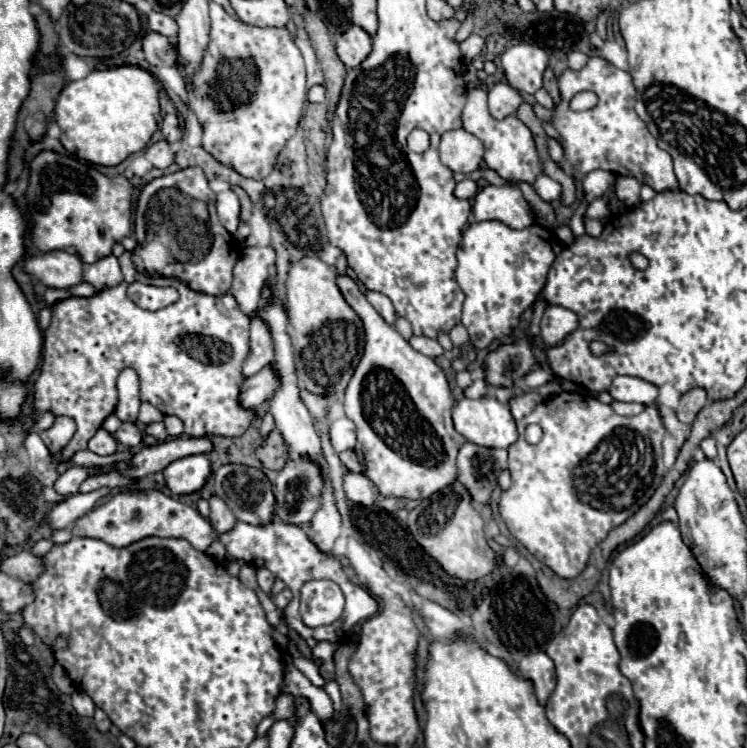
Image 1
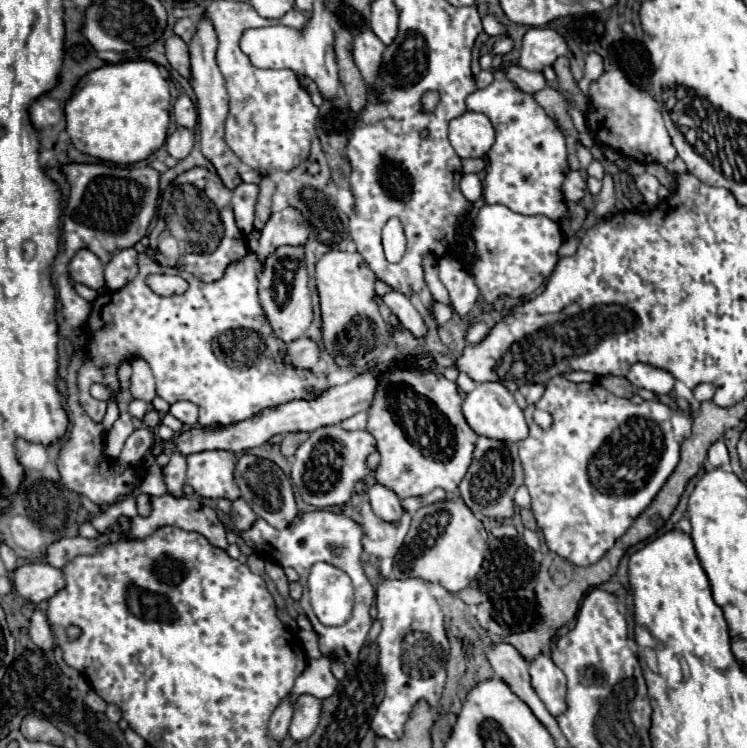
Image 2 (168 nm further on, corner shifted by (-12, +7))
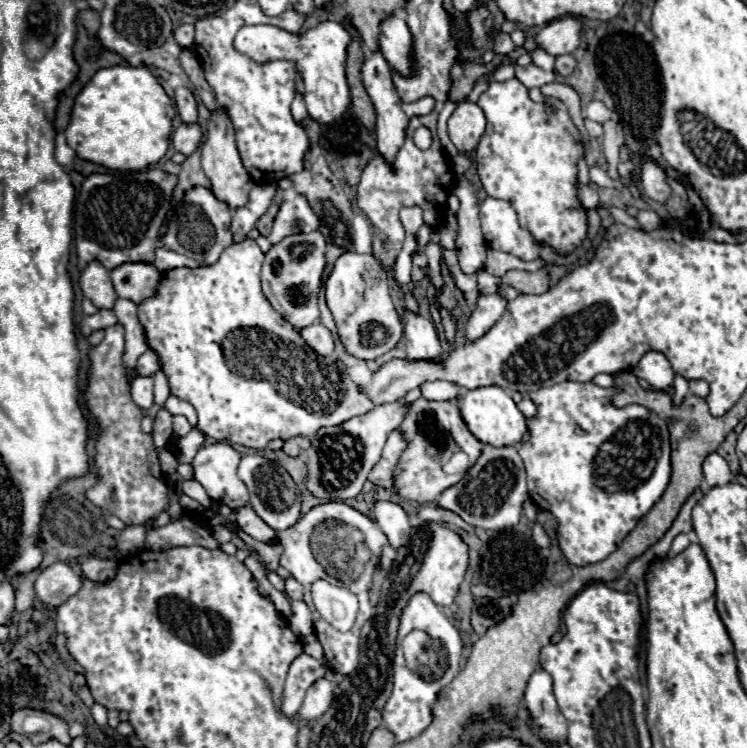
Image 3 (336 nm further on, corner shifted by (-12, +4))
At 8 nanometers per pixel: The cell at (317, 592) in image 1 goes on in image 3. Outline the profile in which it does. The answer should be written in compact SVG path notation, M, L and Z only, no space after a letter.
M328 581L312 585L312 597L318 613L338 631L348 631L358 613L358 599L346 587L336 587Z

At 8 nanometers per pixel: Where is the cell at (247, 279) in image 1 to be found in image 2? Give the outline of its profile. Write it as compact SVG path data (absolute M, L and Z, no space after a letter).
M286 208L278 214L272 214L270 220L266 222L262 236L258 240L258 250L254 252L260 260L260 266L264 260L280 246L292 244L300 246L308 238L308 228L304 226L304 218L296 208Z

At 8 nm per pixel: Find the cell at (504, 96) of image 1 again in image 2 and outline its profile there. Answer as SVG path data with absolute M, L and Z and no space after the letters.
M510 66L506 70L506 76L518 90L522 90L526 94L536 94L538 90L542 90L546 86L546 80L540 72L530 72L520 66Z

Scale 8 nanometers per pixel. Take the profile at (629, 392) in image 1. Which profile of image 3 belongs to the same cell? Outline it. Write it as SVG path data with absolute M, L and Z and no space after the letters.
M648 351L642 355L640 363L632 369L636 377L646 379L652 389L666 391L672 387L674 381L674 371L666 359L666 355L660 355L660 351Z

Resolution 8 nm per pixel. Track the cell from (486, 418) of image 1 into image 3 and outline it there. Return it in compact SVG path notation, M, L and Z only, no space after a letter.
M492 385L492 387L472 389L460 399L458 405L460 405L462 419L468 425L470 433L486 445L506 447L506 445L514 445L514 443L522 441L522 437L526 435L526 417L518 411L516 403L502 387Z

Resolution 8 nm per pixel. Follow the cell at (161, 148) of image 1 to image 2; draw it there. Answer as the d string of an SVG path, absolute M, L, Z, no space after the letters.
M176 128L168 138L166 138L166 150L172 158L182 160L190 154L194 146L194 134L188 128Z

